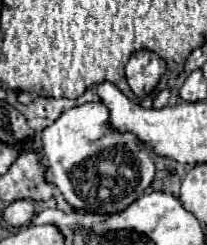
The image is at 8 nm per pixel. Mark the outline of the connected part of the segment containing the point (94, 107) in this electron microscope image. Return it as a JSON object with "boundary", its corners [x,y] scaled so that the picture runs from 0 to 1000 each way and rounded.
{"boundary":[[[488,416],[391,424],[343,449],[314,449],[246,514],[188,539],[208,580],[208,629],[227,645],[227,694],[246,743],[295,776],[314,816],[362,857],[469,857],[469,865],[585,865],[623,824],[652,824],[691,776],[749,727],[749,669],[729,653],[729,620],[662,580],[662,563],[623,539],[575,547],[527,514],[527,449]]]}

